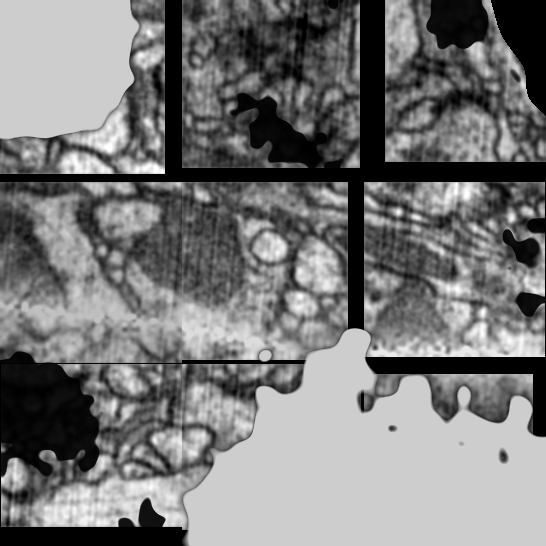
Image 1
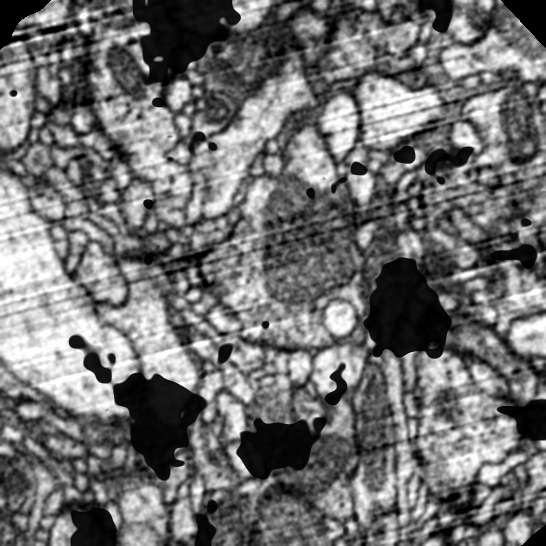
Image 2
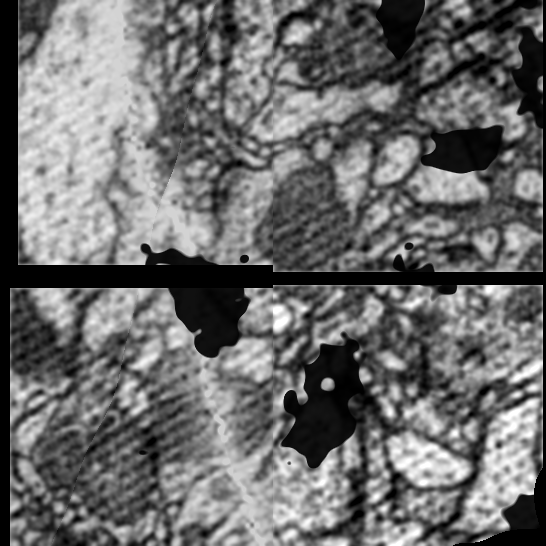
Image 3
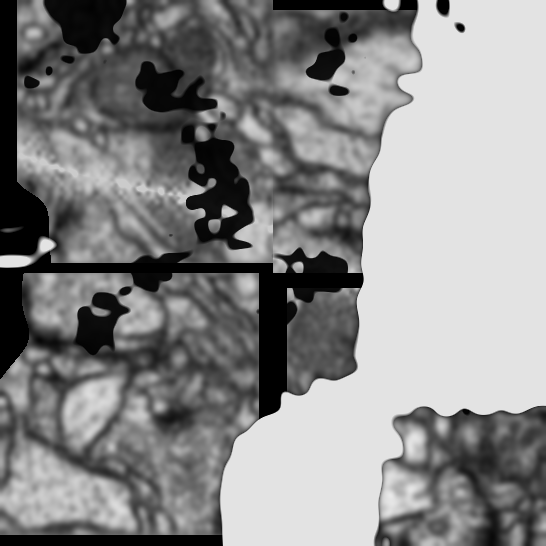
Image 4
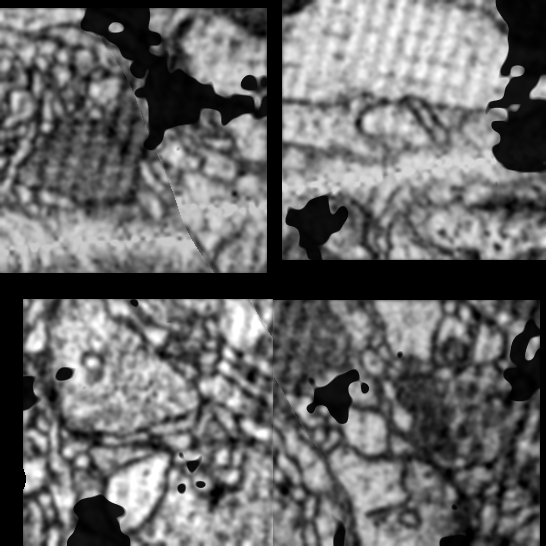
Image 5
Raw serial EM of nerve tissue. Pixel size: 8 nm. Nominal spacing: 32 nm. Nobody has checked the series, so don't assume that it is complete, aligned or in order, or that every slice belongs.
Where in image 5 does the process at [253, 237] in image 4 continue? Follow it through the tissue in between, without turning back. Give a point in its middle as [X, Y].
[243, 326]

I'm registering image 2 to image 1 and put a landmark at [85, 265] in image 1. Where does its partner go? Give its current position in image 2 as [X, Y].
[254, 136]

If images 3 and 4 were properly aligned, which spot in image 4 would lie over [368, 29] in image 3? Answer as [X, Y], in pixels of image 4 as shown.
[537, 430]

